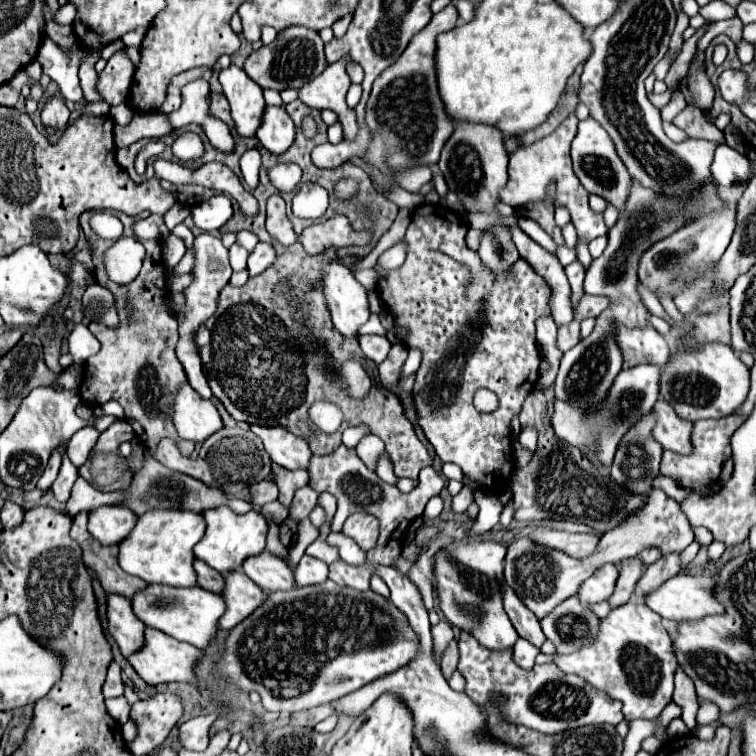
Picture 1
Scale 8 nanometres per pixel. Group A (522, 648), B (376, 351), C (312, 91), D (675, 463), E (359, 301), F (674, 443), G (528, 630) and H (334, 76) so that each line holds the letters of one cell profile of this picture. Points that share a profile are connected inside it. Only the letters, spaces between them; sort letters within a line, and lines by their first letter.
A
B
C H
D
E
F
G

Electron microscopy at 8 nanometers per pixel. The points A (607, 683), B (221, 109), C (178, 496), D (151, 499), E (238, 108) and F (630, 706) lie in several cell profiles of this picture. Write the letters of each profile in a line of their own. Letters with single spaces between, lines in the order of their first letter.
A F
B
C D
E

